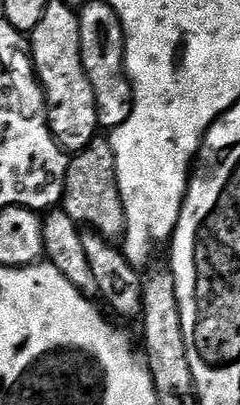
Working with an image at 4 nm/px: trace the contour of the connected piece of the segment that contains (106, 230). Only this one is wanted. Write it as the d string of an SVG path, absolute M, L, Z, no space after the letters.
M96 136L68 161L60 203L61 209L77 225L102 235L110 242L120 239L125 233L123 203L116 180L116 159L106 137Z

